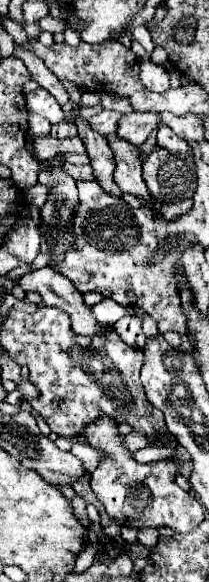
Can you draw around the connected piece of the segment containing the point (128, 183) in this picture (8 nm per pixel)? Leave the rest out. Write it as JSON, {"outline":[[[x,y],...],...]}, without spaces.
{"outline":[[[114,133],[106,137],[108,145],[116,157],[116,171],[114,171],[114,181],[124,193],[132,193],[140,197],[144,203],[150,203],[150,191],[142,179],[142,159],[138,147],[132,143],[116,137]]]}

